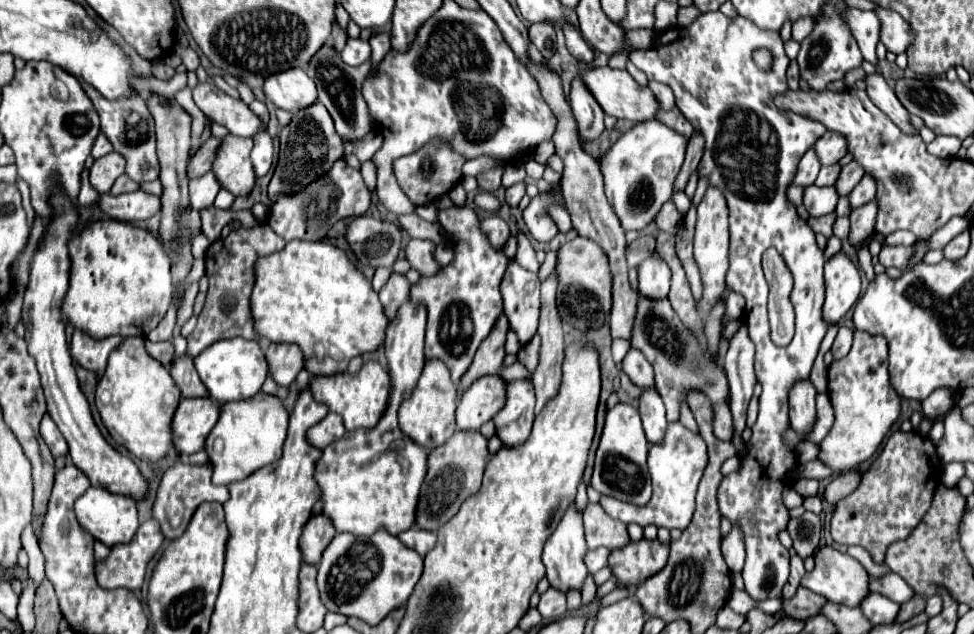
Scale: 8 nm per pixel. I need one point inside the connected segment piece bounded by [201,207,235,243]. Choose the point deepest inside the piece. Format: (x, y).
(213, 220)

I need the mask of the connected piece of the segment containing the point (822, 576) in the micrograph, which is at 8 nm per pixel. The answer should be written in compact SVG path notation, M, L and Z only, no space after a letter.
M827 545L819 549L819 553L815 555L815 569L803 575L801 585L811 589L813 593L825 595L833 603L839 603L839 605L843 603L847 607L859 607L861 601L869 595L869 573L859 561L855 561L847 553L841 553L839 549L833 549Z

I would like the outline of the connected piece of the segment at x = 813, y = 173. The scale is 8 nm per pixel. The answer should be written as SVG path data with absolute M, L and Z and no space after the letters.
M809 149L803 159L799 161L799 169L797 169L797 177L795 177L795 185L803 185L803 187L809 187L815 183L817 179L817 173L819 173L819 157L815 153L815 149Z

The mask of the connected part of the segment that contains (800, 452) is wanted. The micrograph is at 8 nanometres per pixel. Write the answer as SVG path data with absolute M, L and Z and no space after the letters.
M810 441L799 442L796 448L797 460L799 463L804 463L817 458L819 454L819 445Z

